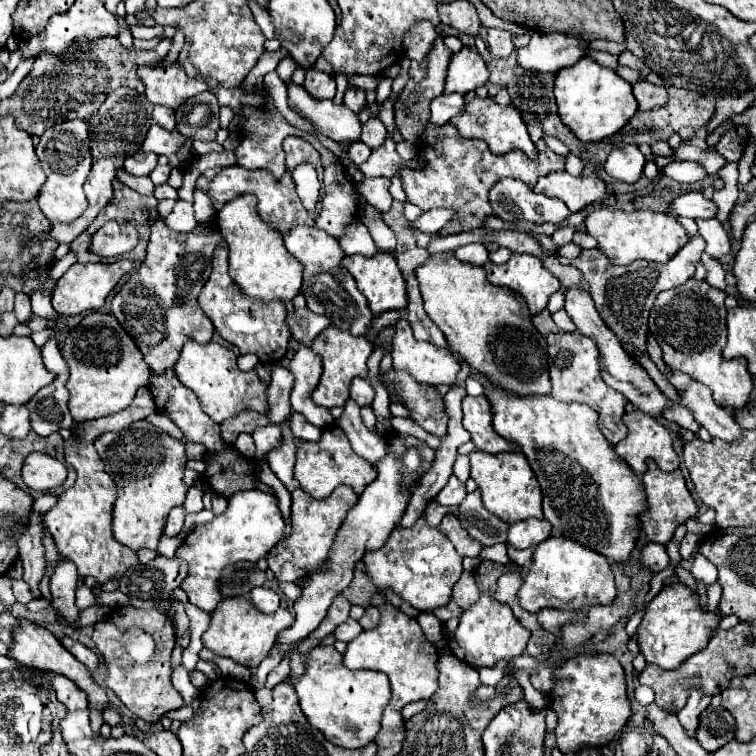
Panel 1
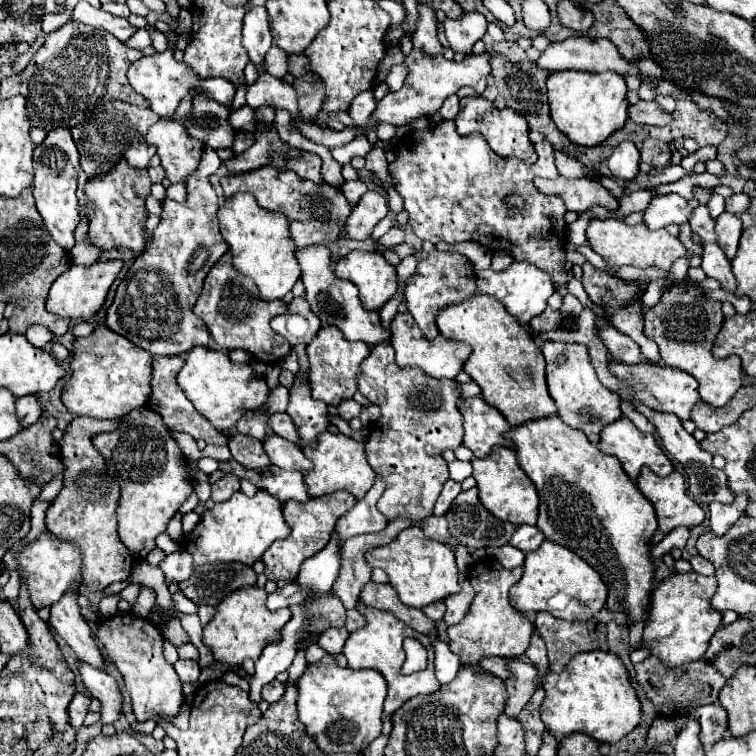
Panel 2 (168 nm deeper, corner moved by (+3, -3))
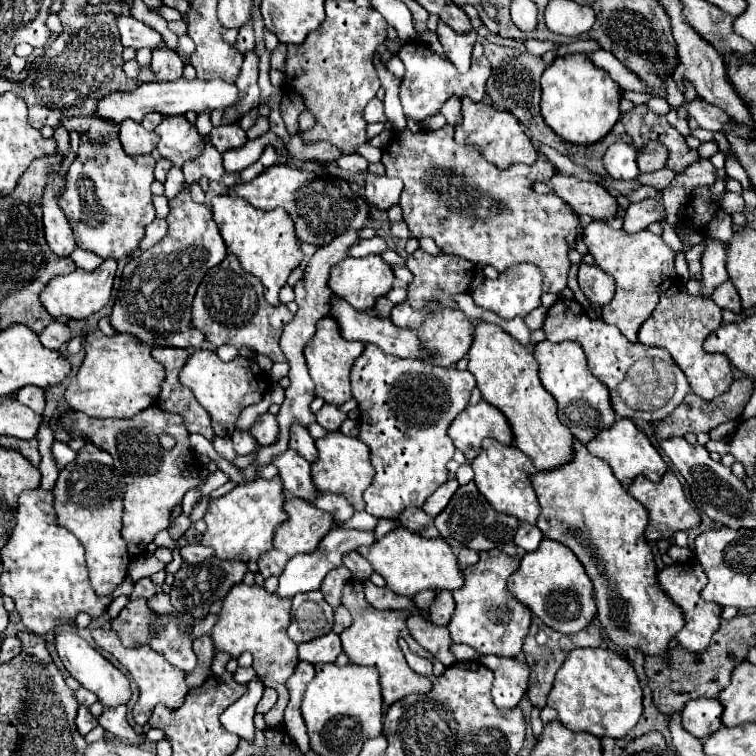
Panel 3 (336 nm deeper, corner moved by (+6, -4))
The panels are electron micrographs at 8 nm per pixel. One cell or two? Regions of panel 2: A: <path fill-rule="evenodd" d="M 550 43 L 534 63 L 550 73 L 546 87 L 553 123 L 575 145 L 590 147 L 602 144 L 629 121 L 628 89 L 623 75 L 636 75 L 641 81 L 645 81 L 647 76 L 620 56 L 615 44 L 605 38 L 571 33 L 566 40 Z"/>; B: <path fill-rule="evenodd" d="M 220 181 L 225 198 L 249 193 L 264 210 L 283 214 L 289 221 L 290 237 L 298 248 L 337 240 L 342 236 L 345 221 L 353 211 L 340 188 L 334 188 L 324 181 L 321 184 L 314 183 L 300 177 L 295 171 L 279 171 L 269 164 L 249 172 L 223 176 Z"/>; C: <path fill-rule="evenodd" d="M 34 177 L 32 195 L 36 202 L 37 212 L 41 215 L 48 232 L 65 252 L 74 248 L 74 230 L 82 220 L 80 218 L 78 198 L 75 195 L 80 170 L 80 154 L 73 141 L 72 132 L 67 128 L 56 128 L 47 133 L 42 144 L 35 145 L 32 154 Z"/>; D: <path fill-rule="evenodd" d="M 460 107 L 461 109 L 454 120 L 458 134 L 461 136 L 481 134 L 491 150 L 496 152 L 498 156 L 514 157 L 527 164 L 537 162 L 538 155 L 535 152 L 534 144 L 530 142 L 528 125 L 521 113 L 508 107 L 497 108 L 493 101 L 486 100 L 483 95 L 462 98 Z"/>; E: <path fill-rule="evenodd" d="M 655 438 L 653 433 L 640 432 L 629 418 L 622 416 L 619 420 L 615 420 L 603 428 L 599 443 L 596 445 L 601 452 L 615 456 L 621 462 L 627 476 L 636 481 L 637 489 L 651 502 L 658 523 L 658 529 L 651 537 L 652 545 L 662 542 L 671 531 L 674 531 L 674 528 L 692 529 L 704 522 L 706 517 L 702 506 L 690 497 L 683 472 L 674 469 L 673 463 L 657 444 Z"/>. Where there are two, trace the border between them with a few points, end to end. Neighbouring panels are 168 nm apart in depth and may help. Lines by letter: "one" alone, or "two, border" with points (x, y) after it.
A: two, border (550, 73), (552, 71), (575, 69), (593, 72), (611, 70), (622, 75)
B: one
C: one
D: one
E: two, border (675, 470), (662, 476), (644, 466), (639, 471), (636, 480)

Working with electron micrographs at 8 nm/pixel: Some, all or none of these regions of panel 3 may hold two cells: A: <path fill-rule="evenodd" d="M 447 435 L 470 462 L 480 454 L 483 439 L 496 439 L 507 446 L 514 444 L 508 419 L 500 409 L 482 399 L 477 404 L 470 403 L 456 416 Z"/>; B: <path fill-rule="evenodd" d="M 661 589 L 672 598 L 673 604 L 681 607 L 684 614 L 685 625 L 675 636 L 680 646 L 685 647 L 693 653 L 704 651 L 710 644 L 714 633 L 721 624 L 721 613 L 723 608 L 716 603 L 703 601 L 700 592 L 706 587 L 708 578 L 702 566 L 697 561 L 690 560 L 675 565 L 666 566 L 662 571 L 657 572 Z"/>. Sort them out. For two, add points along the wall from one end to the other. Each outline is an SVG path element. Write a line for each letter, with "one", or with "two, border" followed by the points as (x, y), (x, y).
A: one
B: one

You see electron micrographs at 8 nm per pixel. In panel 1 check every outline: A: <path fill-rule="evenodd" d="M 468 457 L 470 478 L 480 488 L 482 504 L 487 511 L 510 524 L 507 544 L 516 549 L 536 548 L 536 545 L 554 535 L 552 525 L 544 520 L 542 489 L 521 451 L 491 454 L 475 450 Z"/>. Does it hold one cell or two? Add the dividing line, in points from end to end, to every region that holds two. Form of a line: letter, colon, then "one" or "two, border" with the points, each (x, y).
A: two, border (543, 519), (534, 517), (524, 518), (510, 524)

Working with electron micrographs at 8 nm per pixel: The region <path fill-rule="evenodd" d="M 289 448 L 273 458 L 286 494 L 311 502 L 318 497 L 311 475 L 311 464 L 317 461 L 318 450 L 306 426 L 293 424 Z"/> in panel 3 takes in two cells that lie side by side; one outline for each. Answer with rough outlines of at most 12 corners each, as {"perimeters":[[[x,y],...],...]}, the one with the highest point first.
{"perimeters":[[[293,424],[289,448],[310,464],[318,450],[306,426]],[[288,448],[273,458],[286,494],[318,497],[311,464]]]}

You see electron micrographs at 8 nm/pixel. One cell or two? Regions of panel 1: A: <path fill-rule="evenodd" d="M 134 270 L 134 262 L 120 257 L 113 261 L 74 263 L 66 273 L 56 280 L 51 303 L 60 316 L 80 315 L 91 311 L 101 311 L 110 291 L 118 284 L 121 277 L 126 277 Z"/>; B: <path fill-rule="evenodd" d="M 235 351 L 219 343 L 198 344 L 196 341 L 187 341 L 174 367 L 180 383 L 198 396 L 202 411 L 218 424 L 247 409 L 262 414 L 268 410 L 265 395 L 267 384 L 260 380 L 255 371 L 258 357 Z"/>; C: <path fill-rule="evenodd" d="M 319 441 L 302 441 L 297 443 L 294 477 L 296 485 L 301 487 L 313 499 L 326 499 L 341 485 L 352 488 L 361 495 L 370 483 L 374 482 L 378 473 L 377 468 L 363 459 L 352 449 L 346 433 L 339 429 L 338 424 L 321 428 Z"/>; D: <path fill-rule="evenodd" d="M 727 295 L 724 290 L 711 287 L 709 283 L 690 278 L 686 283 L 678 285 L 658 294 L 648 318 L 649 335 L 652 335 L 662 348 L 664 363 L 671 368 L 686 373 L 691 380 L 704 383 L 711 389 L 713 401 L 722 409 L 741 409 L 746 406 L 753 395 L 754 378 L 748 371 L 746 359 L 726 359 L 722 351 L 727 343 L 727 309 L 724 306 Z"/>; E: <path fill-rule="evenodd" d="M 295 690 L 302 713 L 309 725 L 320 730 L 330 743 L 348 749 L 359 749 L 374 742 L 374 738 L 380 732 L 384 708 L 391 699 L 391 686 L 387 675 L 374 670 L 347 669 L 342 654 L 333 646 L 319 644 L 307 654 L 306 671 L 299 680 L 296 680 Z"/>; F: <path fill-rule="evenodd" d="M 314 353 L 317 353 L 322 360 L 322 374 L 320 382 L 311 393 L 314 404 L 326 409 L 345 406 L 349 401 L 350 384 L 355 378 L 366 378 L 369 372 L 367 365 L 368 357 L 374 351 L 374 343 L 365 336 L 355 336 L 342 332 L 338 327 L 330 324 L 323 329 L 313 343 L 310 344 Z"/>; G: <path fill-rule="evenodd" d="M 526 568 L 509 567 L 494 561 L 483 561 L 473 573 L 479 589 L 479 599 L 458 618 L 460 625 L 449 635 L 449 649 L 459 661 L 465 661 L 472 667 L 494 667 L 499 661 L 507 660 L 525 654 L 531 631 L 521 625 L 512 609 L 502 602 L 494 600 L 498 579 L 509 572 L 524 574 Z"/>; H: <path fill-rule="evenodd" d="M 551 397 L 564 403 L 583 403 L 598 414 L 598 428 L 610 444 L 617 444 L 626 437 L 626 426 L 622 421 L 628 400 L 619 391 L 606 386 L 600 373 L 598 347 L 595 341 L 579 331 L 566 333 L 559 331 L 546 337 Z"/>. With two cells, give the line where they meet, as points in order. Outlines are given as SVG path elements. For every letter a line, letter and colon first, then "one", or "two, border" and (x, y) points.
A: one
B: two, border (238, 354), (236, 356), (236, 363), (242, 370), (254, 369)
C: one
D: one
E: one
F: one
G: one
H: one

